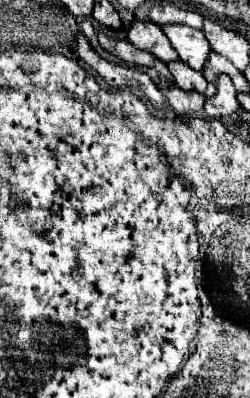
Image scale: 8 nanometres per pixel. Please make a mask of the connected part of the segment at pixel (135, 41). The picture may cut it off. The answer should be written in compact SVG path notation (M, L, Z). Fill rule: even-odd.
M134 19L132 25L128 27L128 41L132 45L136 45L138 49L146 49L150 53L154 53L158 59L170 63L174 59L178 59L178 53L174 53L170 41L166 39L166 35L162 33L162 29L152 23L150 19Z

